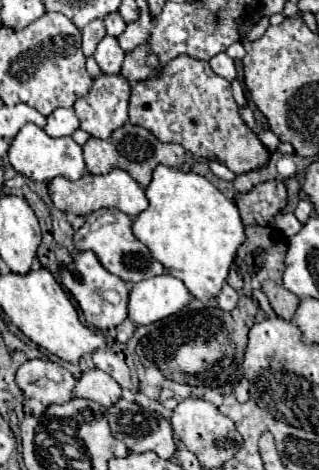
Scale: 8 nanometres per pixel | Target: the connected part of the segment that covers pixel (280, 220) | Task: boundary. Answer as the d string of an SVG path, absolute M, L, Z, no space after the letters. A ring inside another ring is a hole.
M276 213L272 225L276 229L280 229L286 237L292 237L292 235L296 235L302 229L300 221L296 221L296 217L292 213Z

